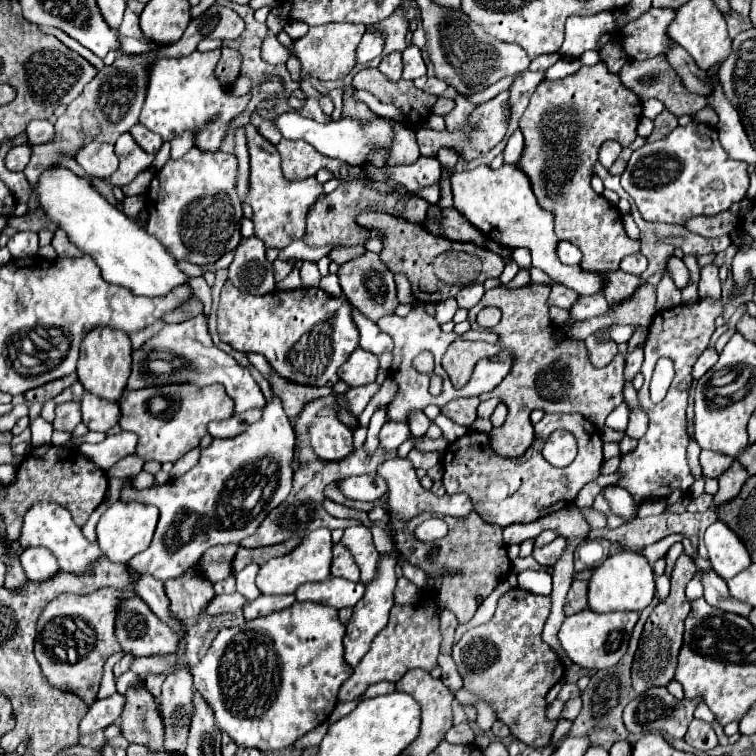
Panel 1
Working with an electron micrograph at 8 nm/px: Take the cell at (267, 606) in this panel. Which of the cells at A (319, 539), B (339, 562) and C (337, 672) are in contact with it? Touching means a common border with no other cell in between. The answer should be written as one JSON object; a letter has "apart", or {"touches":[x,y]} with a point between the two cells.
{"A":{"touches":[277,594]},"B":"apart","C":{"touches":[271,612]}}

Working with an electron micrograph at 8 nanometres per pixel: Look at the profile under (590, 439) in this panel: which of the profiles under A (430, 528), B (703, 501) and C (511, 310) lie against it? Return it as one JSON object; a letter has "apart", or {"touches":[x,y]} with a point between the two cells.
{"A":"apart","B":"apart","C":{"touches":[511,458]}}

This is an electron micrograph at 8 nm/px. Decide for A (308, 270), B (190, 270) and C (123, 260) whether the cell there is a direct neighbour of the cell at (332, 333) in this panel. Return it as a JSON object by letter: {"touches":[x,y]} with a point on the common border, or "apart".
{"A":{"touches":[310,287]},"B":"apart","C":"apart"}

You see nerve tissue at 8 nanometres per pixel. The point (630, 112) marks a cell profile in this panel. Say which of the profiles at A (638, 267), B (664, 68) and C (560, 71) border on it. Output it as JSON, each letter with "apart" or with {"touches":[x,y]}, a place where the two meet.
{"A":{"touches":[625,256]},"B":{"touches":[629,88]},"C":{"touches":[561,77]}}

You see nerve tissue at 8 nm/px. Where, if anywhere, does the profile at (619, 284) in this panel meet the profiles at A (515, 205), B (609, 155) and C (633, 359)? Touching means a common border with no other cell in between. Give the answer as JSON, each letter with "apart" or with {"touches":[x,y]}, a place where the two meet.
{"A":{"touches":[605,282]},"B":"apart","C":"apart"}

